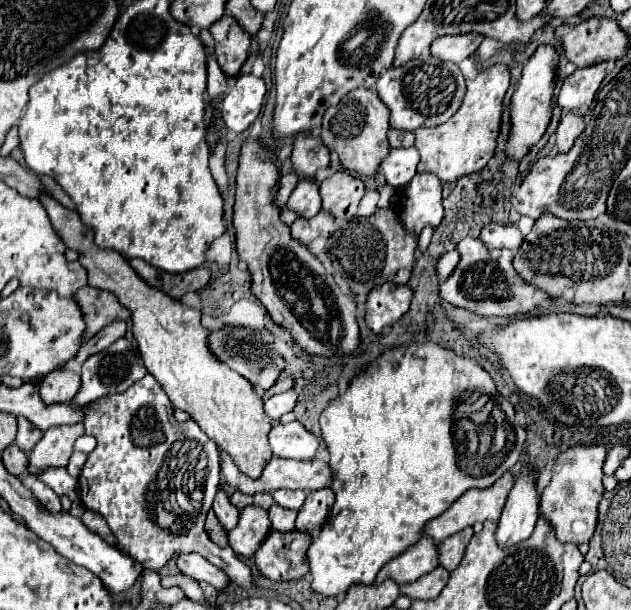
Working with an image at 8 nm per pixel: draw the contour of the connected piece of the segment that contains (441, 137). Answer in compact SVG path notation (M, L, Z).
M496 63L490 69L484 69L476 75L476 79L468 81L468 89L460 109L440 127L416 129L414 147L420 153L418 171L436 173L440 181L456 181L462 175L470 175L486 167L486 163L494 157L496 139L502 123L502 101L510 87L510 69L504 63Z

